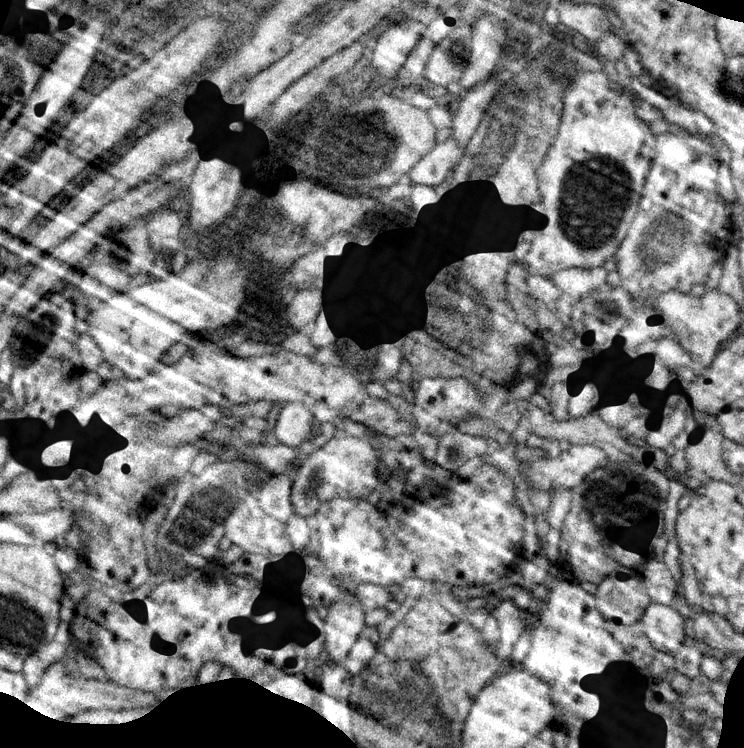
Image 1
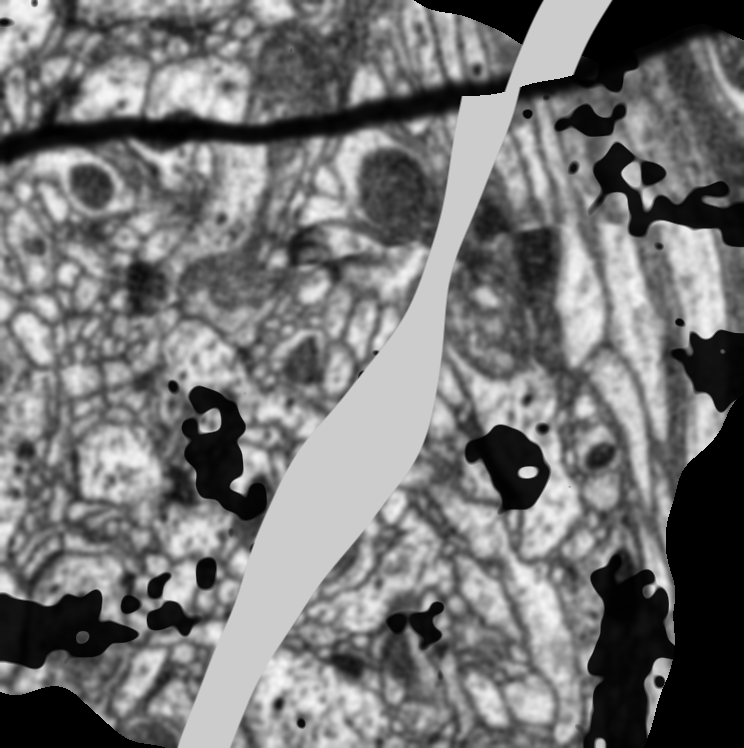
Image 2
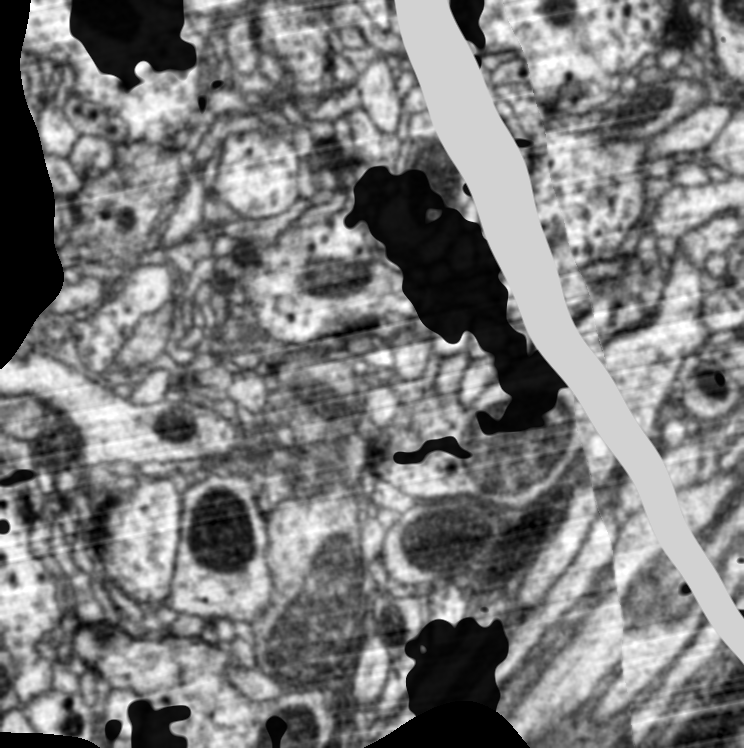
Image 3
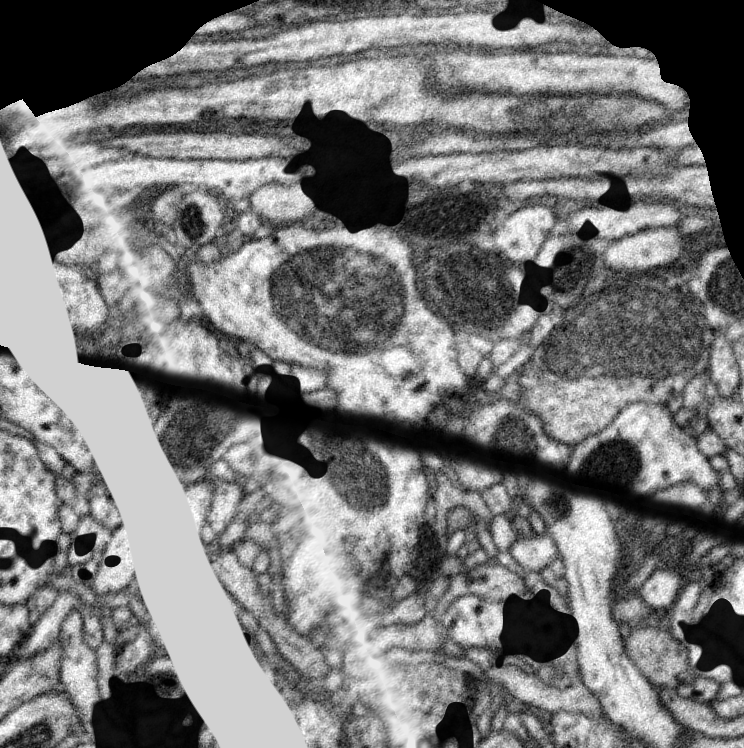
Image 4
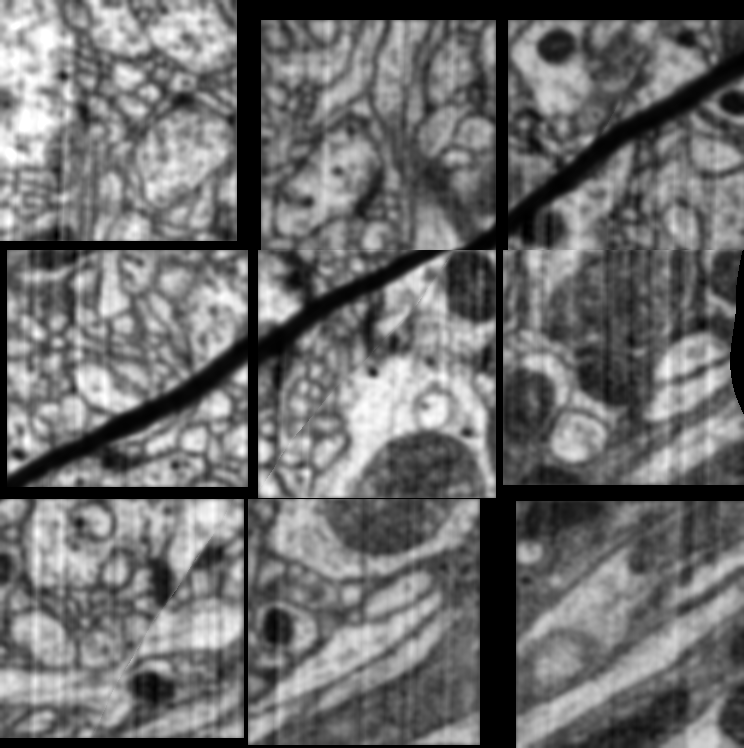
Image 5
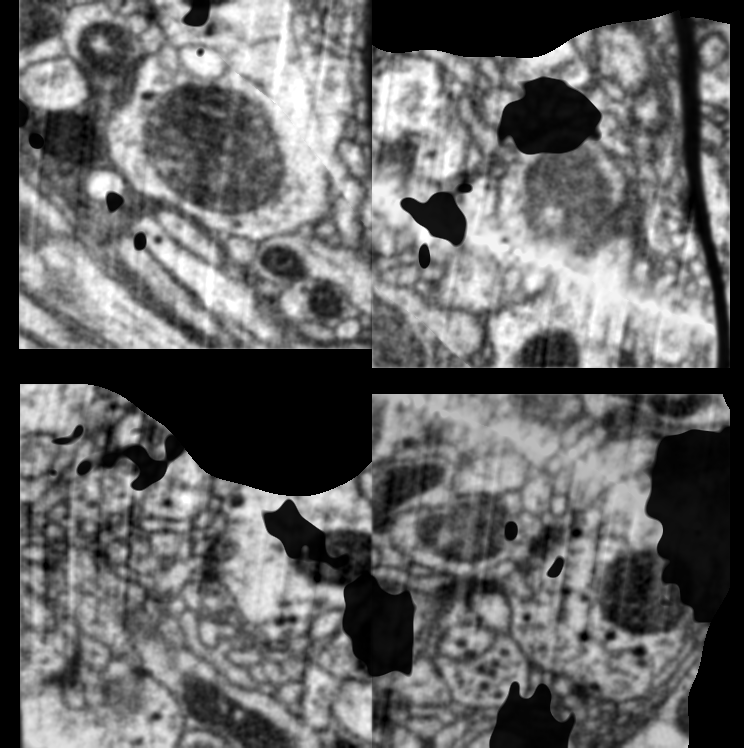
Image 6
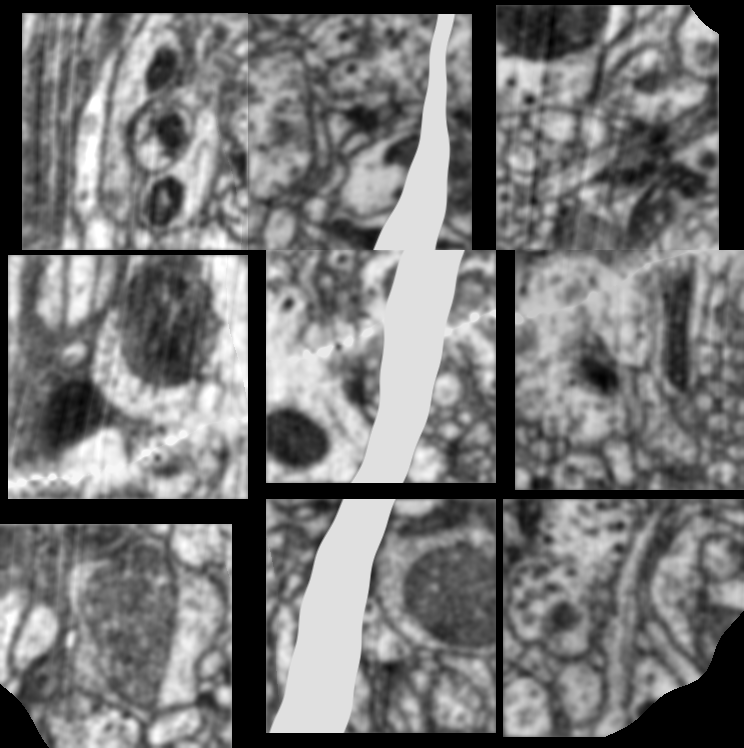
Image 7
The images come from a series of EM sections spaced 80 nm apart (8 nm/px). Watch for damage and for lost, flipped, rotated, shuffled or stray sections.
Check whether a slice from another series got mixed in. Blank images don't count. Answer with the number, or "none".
none

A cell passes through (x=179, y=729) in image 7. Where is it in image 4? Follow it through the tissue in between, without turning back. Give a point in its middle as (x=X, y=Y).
(x=722, y=366)

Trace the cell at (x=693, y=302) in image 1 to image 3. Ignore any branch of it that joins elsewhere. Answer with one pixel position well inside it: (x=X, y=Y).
(x=110, y=428)

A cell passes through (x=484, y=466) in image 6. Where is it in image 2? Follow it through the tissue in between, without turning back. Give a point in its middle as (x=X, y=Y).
(x=176, y=596)

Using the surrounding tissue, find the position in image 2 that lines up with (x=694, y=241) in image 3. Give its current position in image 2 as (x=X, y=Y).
(x=524, y=588)

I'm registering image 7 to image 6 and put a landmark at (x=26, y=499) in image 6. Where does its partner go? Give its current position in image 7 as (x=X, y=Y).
(x=689, y=525)

